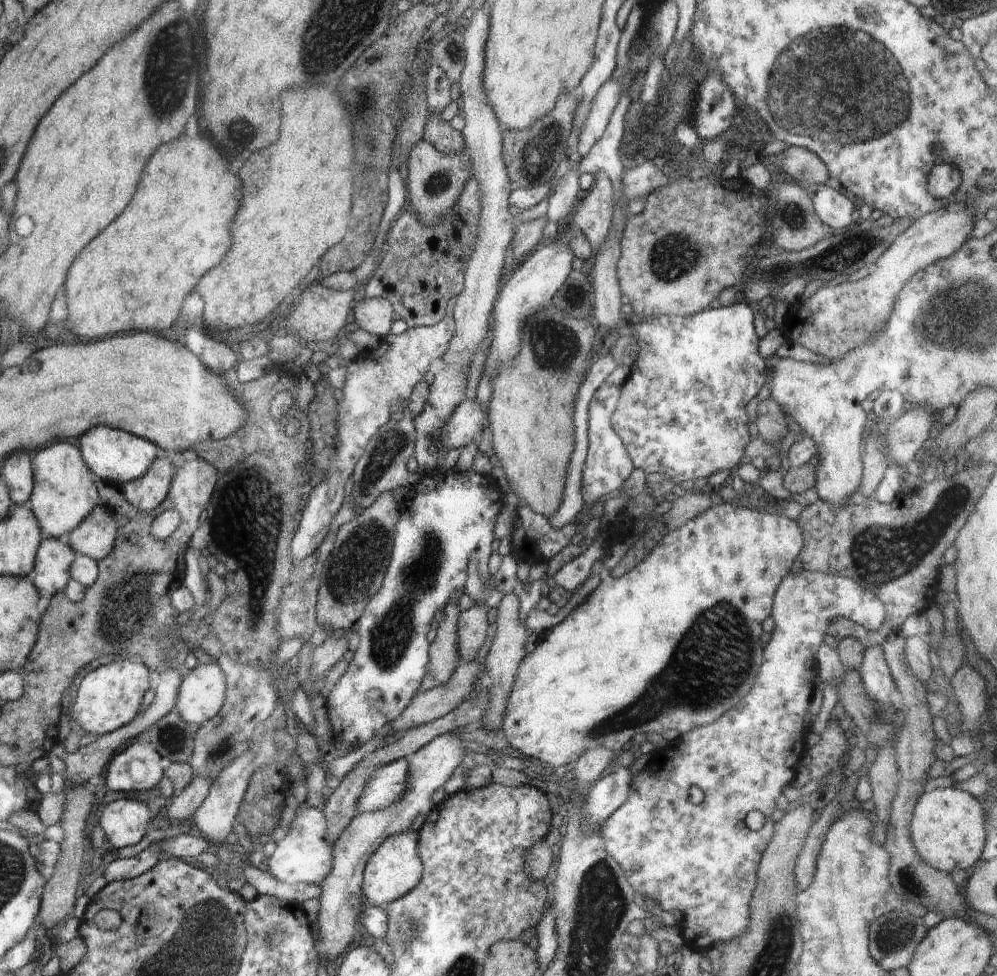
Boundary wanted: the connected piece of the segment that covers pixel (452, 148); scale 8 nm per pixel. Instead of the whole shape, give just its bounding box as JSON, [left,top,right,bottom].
[423,115,466,155]

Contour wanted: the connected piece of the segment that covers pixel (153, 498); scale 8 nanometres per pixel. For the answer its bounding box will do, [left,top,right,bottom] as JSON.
[120,455,175,514]

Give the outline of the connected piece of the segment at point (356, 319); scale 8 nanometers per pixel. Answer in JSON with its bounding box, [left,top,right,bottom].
[351,296,394,338]

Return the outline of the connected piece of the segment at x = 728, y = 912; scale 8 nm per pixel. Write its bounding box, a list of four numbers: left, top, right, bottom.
[600,570,885,952]

